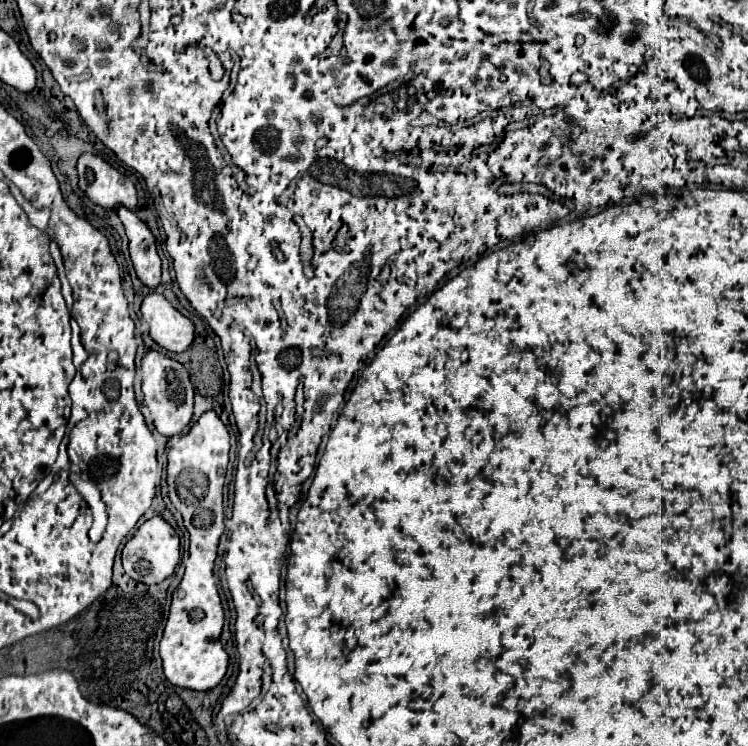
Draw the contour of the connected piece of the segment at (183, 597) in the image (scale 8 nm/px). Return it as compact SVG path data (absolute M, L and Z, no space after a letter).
M209 410L205 412L199 422L189 430L189 434L179 436L169 454L167 454L167 484L169 484L169 498L173 506L183 514L185 528L189 530L191 536L191 546L189 546L189 560L185 566L185 576L179 584L179 588L173 592L173 602L171 602L171 612L165 624L165 632L161 638L161 658L163 658L163 670L167 680L173 686L189 688L195 692L209 692L211 688L219 686L223 676L227 674L229 668L229 654L225 652L223 644L219 642L221 628L223 628L223 606L221 598L217 592L215 576L213 576L213 566L217 558L217 546L219 538L223 534L223 484L225 484L225 472L227 472L227 462L229 462L229 432L225 424L219 420L219 416Z

